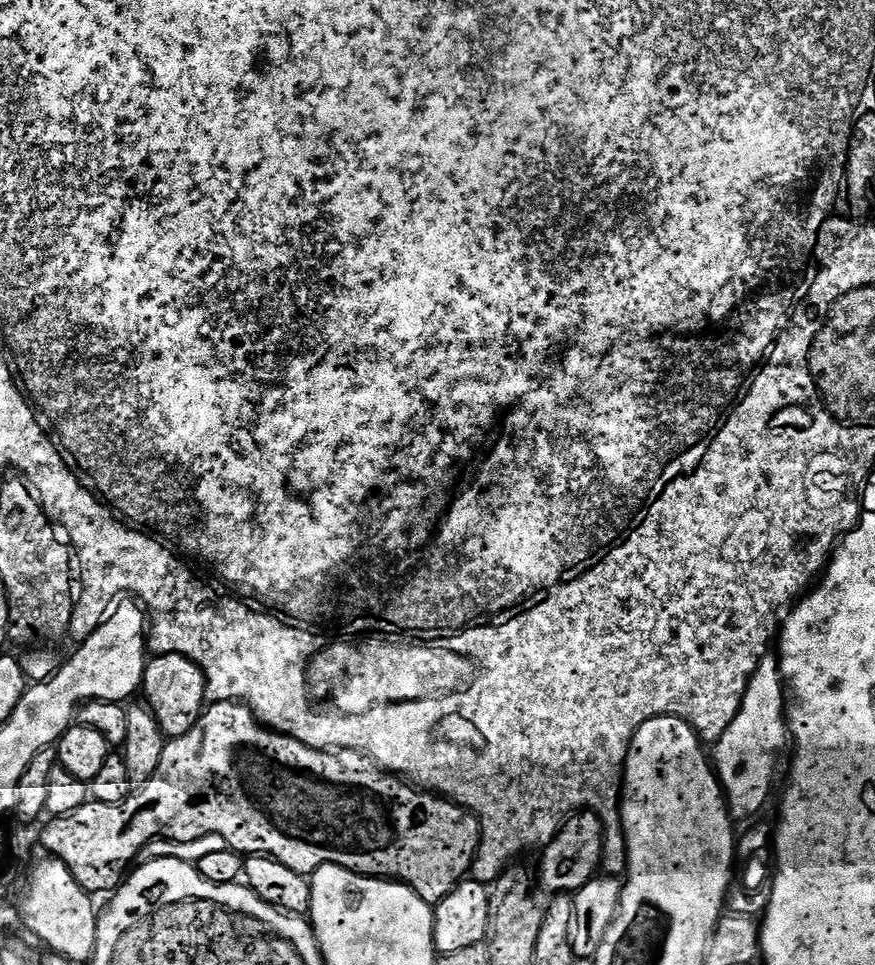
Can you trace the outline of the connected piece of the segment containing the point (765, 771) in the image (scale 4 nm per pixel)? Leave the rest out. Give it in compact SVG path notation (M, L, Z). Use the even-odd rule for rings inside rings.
M769 654L758 666L754 678L750 678L734 722L730 722L726 734L715 741L713 748L716 749L711 749L710 759L715 774L724 787L728 809L737 821L758 815L768 804L780 755L783 754L784 747L789 747L790 744L784 696L786 700L786 681L780 675L777 657Z

